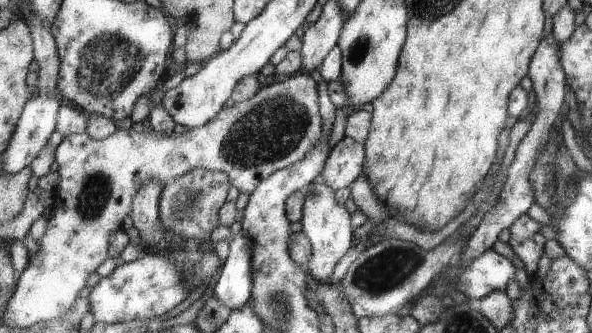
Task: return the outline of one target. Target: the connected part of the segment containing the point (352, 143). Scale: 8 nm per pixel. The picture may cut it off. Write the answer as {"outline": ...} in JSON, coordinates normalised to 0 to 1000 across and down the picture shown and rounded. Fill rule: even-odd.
{"outline":[[[583,408],[563,441],[544,532],[563,574],[579,562],[591,568],[613,526],[620,477],[617,429]]]}

